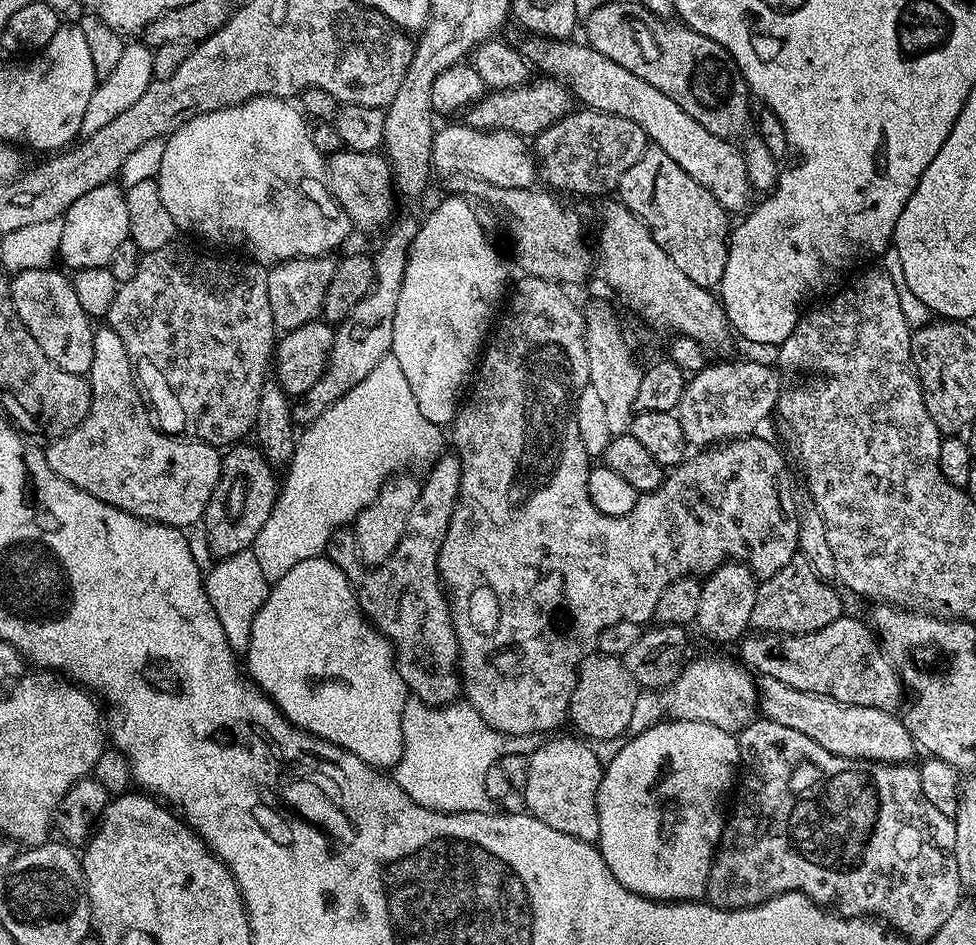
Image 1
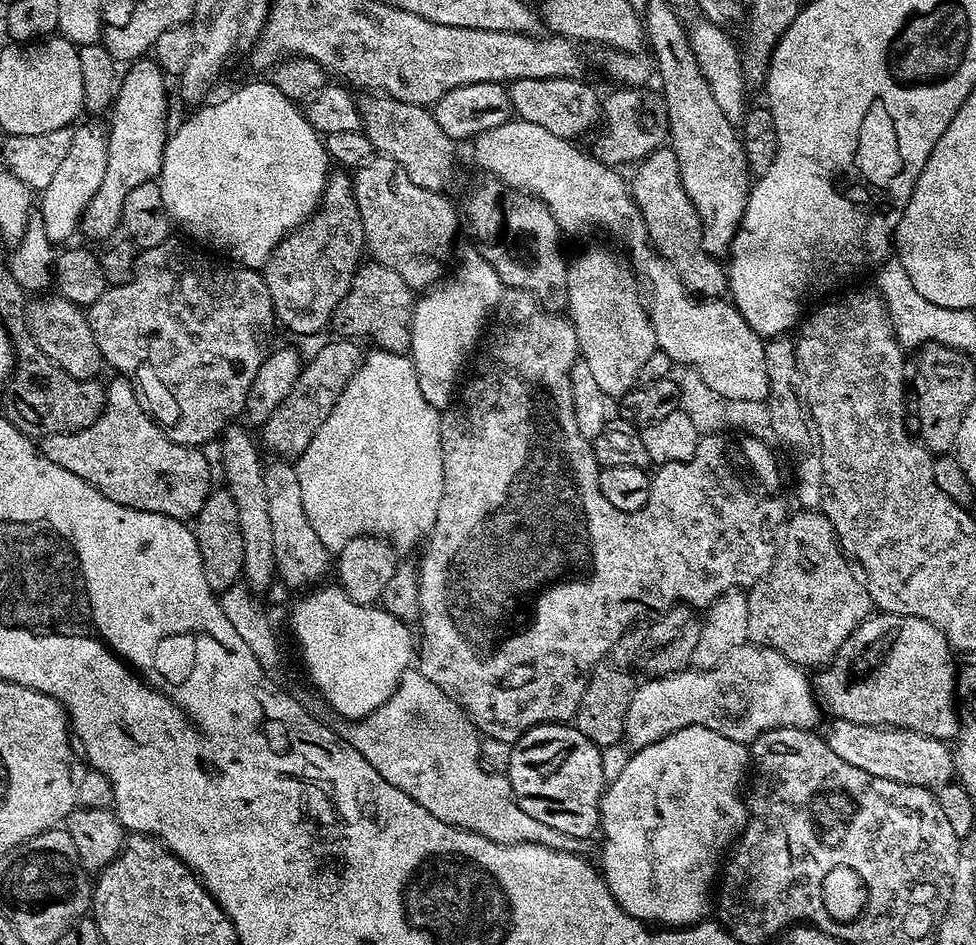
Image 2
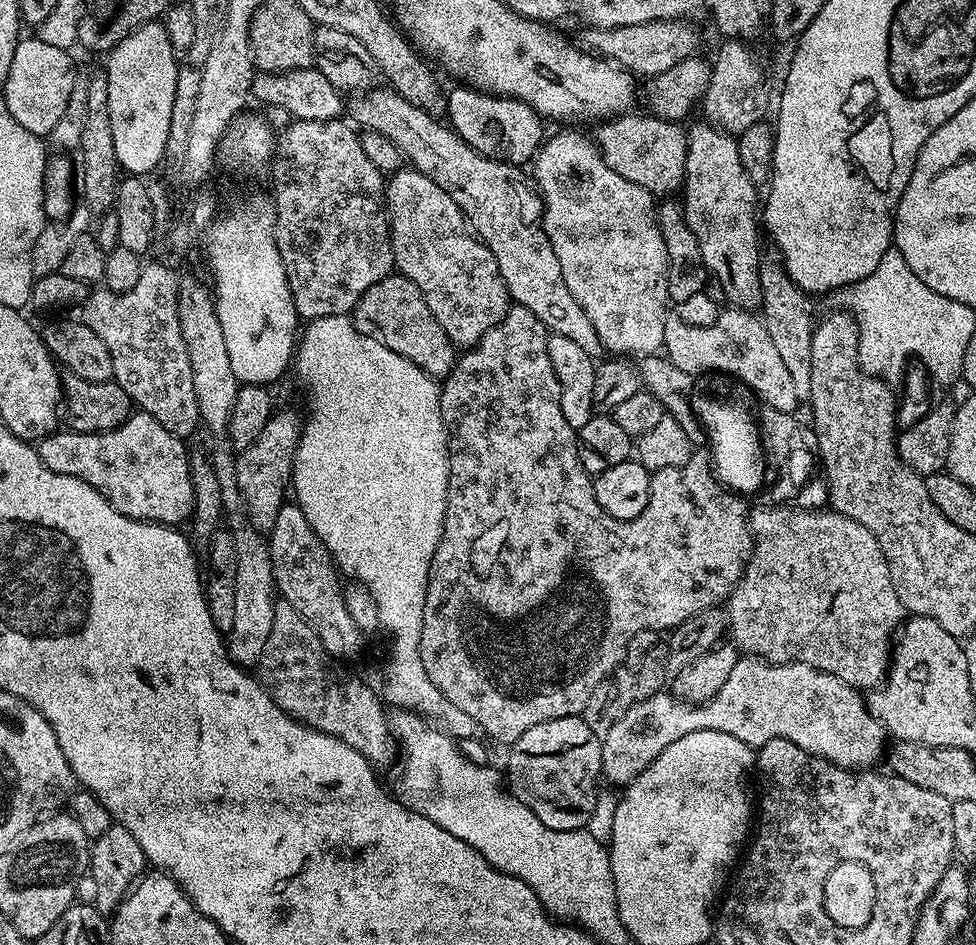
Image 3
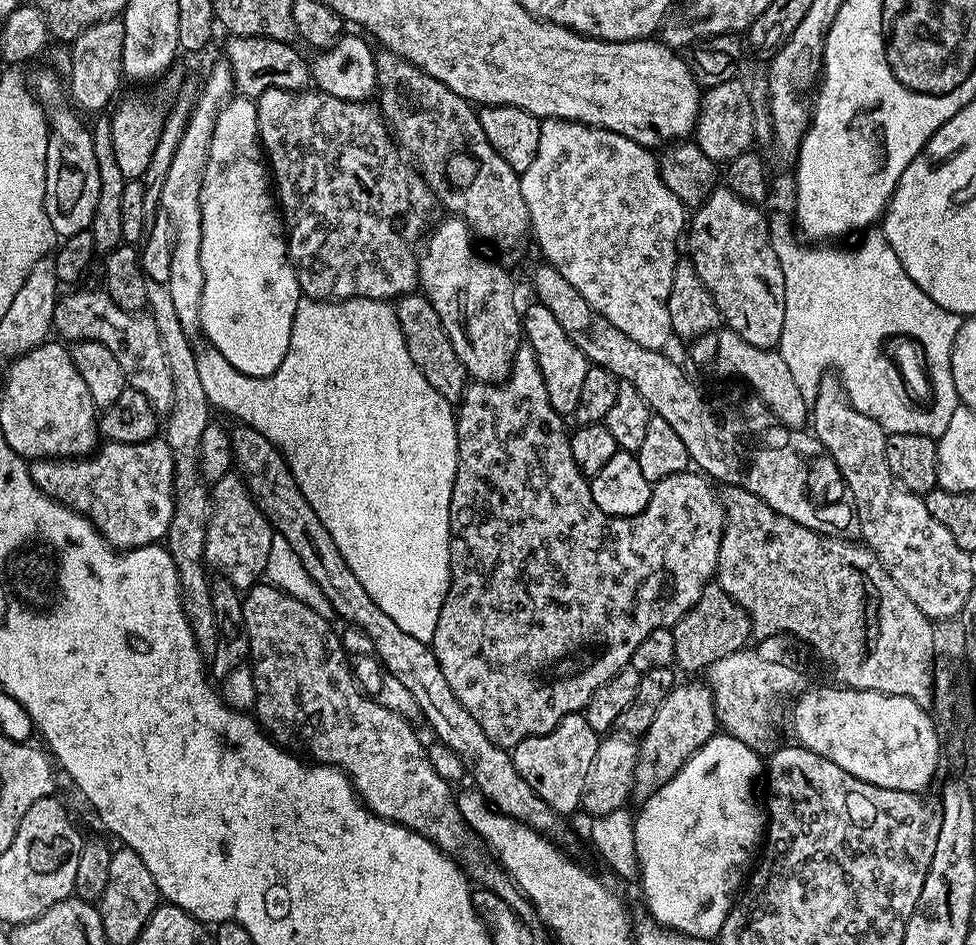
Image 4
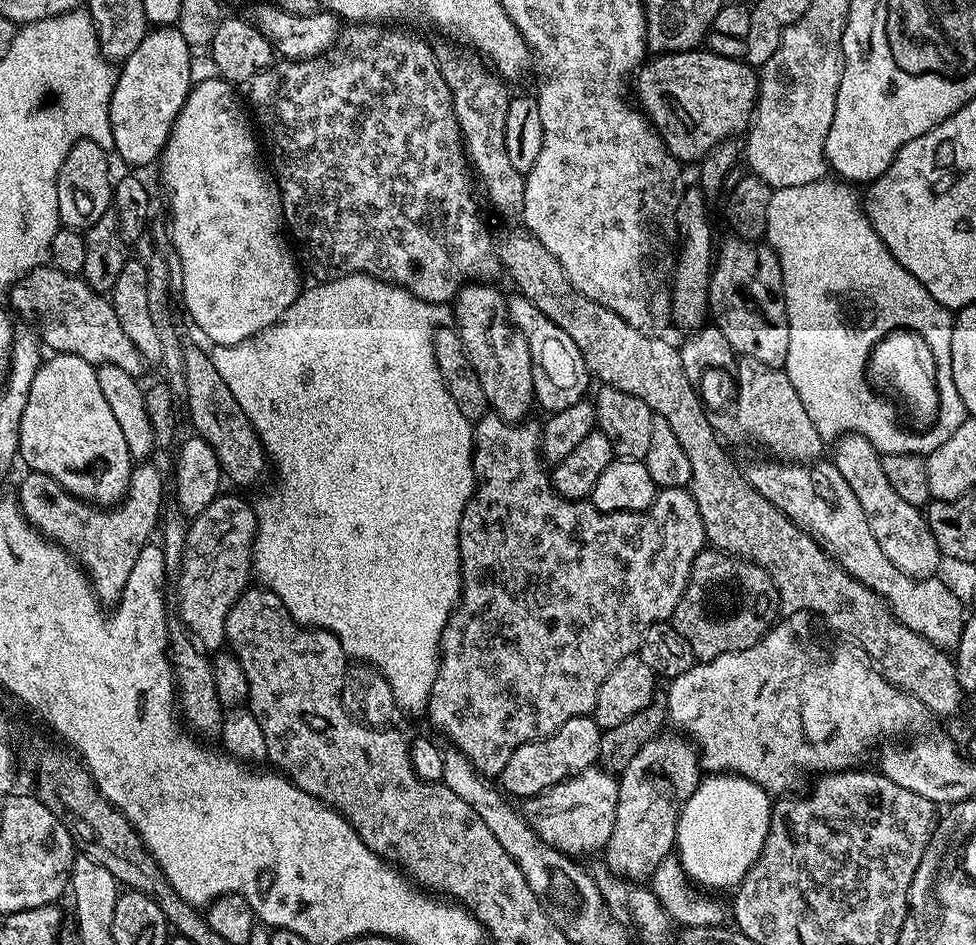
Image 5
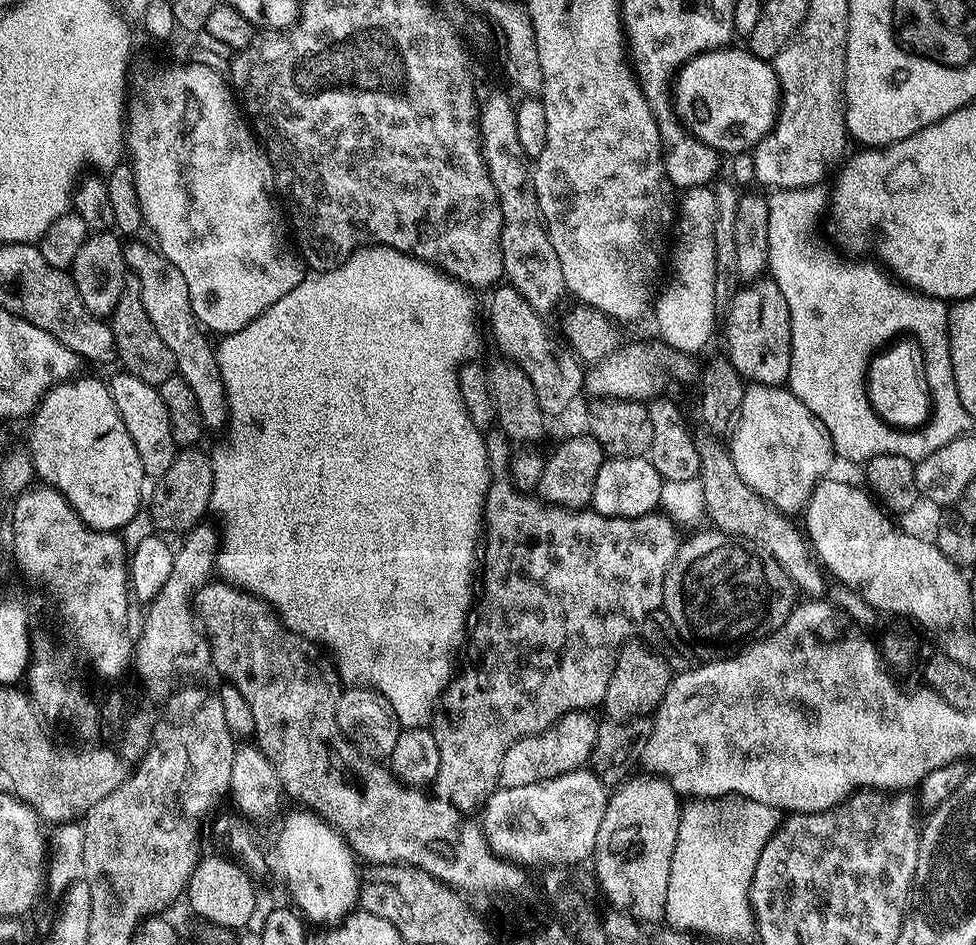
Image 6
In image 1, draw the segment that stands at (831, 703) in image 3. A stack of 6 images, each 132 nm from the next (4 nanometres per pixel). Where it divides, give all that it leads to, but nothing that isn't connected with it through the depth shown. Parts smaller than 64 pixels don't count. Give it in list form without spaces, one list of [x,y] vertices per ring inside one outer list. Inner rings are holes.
[[[708,656],[705,660],[685,663],[680,669],[678,678],[667,689],[666,712],[673,720],[689,720],[690,722],[710,722],[710,726],[718,726],[722,730],[738,734],[745,726],[758,716],[758,684],[753,673],[743,663],[732,660],[715,660]]]

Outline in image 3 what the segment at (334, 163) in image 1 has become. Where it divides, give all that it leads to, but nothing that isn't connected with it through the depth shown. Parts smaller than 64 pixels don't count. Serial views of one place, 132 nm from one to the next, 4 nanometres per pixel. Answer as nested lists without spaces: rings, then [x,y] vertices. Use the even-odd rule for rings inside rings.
[[[411,166],[401,167],[387,177],[383,203],[386,205],[392,246],[392,262],[395,271],[399,275],[410,278],[410,282],[414,282],[414,286],[418,286],[418,290],[422,290],[422,298],[426,298],[426,306],[430,306],[430,314],[434,314],[438,326],[442,326],[442,330],[451,338],[453,345],[461,346],[460,344],[464,344],[463,346],[471,346],[478,343],[486,334],[486,330],[490,330],[495,324],[502,322],[502,318],[507,314],[510,307],[510,297],[506,290],[506,282],[502,282],[502,274],[498,270],[498,262],[494,262],[494,254],[490,254],[488,247],[472,231],[472,225],[468,223],[468,220],[462,214],[462,210],[458,210],[454,198],[450,198],[449,194],[442,190],[432,179],[426,178],[426,174],[416,171]]]

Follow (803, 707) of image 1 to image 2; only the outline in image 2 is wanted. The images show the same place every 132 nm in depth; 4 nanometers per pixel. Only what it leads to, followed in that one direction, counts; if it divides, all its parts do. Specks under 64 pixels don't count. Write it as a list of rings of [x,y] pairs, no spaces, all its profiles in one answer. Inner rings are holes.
[[[839,718],[831,722],[832,729],[826,732],[826,739],[830,750],[834,750],[842,762],[850,762],[850,766],[858,766],[858,770],[874,774],[874,778],[890,778],[906,786],[935,790],[953,783],[952,748],[945,741],[917,732],[907,732],[905,728],[875,728],[869,724],[855,724]]]

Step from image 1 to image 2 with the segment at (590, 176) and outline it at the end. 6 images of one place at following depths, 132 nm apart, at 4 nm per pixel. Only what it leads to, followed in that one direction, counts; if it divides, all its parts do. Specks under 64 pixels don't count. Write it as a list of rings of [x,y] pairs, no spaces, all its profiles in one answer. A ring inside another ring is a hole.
[[[620,86],[600,102],[600,127],[594,138],[591,153],[608,167],[620,168],[622,164],[641,161],[659,149],[667,139],[668,126],[665,121],[654,122],[642,100],[641,89]]]

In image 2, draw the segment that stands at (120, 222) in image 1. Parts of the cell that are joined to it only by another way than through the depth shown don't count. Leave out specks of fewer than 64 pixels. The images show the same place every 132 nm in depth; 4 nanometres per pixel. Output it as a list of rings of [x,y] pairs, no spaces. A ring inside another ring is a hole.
[[[140,58],[119,81],[108,121],[108,144],[105,177],[87,205],[80,228],[92,238],[104,238],[121,225],[122,206],[126,195],[142,182],[156,180],[164,161],[169,133],[166,130],[168,100],[164,74],[154,60]]]

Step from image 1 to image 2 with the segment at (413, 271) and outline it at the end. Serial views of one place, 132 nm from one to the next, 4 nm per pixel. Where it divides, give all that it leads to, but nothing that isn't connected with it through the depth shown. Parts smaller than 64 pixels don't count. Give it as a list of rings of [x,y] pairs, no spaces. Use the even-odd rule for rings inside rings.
[[[479,247],[468,248],[460,256],[460,265],[457,266],[456,273],[449,280],[441,279],[435,286],[429,287],[421,295],[425,296],[415,301],[412,309],[410,359],[418,374],[418,387],[422,390],[422,398],[426,398],[430,406],[443,410],[453,403],[458,392],[458,385],[461,383],[460,371],[463,370],[467,360],[469,363],[473,359],[486,331],[486,325],[489,323],[490,313],[500,301],[504,290],[503,282],[498,278],[498,274],[494,274],[494,266],[483,256],[481,249]]]

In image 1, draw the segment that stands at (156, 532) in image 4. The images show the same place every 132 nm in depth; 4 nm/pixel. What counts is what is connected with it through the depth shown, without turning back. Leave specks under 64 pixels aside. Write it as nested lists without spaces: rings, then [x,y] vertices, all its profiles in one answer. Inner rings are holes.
[[[107,326],[97,327],[92,338],[94,360],[90,362],[86,377],[92,405],[88,416],[77,428],[49,443],[52,445],[46,448],[46,455],[50,470],[66,478],[66,482],[86,490],[86,494],[94,494],[94,498],[143,520],[153,520],[156,524],[168,524],[181,530],[188,530],[191,524],[199,525],[204,519],[206,502],[210,502],[210,494],[214,494],[214,486],[220,477],[221,453],[201,440],[164,435],[146,407],[145,397],[132,371],[132,359],[126,346],[122,346],[122,338]]]

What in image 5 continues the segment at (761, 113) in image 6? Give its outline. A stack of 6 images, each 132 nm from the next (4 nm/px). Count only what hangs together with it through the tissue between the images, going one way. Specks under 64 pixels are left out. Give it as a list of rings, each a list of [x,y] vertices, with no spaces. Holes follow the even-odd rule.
[[[707,50],[666,52],[651,59],[635,73],[636,96],[674,159],[699,162],[715,144],[739,137],[749,127],[758,91],[753,65]]]

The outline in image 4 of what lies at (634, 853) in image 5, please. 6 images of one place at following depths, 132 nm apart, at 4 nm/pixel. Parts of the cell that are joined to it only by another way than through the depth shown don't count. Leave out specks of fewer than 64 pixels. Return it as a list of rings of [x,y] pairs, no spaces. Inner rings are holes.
[[[677,683],[676,687],[666,694],[666,702],[654,714],[654,722],[642,733],[638,744],[638,759],[636,761],[635,795],[640,798],[653,796],[659,788],[700,749],[712,736],[717,735],[718,721],[716,707],[712,697],[712,689],[707,683],[684,684]]]

